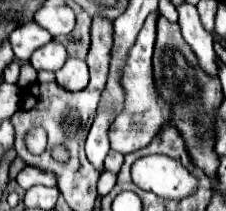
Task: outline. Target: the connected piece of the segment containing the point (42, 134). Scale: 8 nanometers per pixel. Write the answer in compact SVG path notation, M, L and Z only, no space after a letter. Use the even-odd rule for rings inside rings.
M42 127L30 129L25 137L25 143L28 150L36 155L41 154L47 146L47 134Z

